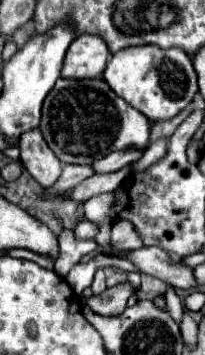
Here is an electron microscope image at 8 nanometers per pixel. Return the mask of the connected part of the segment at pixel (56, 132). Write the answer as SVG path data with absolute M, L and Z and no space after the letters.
M58 79L44 99L40 131L62 163L90 165L112 151L150 145L150 121L120 99L104 79Z

